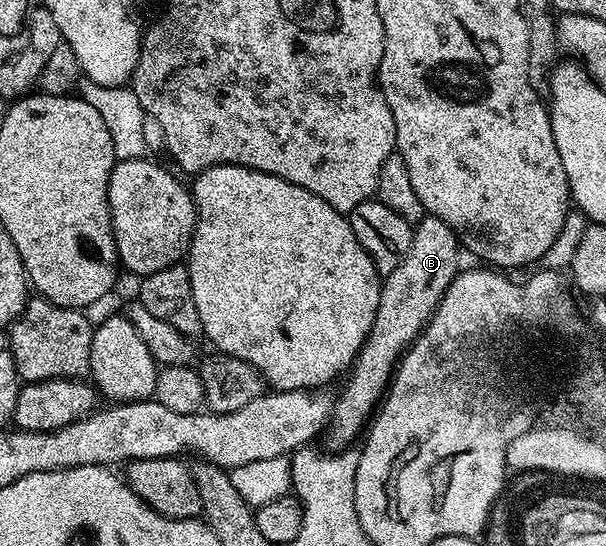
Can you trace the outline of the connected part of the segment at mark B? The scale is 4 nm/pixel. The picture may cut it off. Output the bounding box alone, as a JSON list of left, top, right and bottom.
[327,215,463,450]

